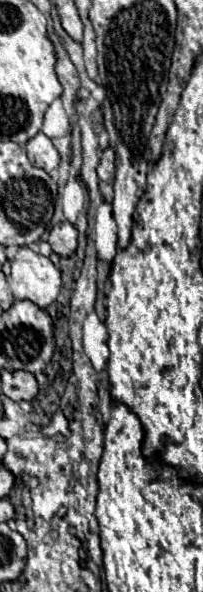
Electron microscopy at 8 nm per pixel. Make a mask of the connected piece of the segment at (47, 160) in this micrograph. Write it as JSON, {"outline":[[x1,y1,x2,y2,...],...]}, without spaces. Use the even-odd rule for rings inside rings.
{"outline":[[37,133,27,145,27,155,29,155,29,161,35,165,35,167,41,167,45,169,47,173,53,171,57,165,59,165,59,153,57,149,53,147,51,139,45,135,45,133]]}

